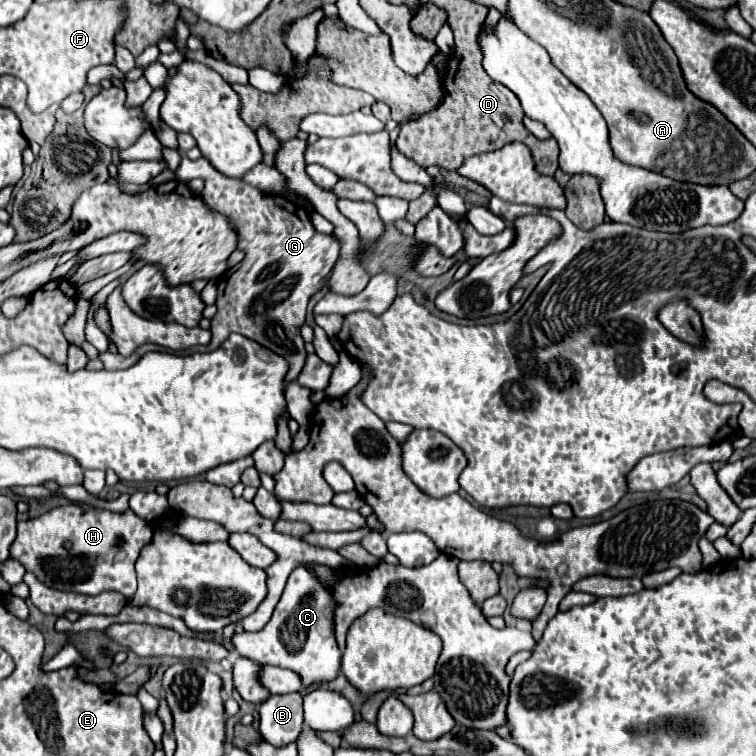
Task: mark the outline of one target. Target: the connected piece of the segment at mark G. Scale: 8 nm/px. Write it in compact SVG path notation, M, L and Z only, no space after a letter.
M183 155L179 167L175 169L175 177L179 181L187 181L187 177L201 177L205 181L205 189L203 189L201 197L215 211L221 211L223 215L231 217L233 227L239 231L239 249L245 251L245 259L231 269L225 283L217 283L217 315L211 319L213 339L205 347L205 351L217 349L229 337L229 333L237 331L261 345L267 345L269 349L273 349L273 351L281 353L285 359L289 359L289 373L293 373L293 371L301 373L305 359L307 359L307 351L303 347L305 343L301 341L299 329L305 323L307 303L309 303L311 295L321 287L321 281L327 277L327 273L333 269L335 261L339 259L341 241L335 235L319 233L313 227L309 213L303 207L297 207L289 199L279 197L279 195L259 193L257 187L245 185L241 179L225 177L205 157L191 161L189 157Z

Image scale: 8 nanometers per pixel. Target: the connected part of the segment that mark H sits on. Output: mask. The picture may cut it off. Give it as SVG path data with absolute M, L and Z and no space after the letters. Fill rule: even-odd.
M61 505L53 507L51 511L43 513L41 517L19 521L17 523L17 537L11 547L11 557L19 561L25 571L33 573L41 583L45 583L51 589L59 591L73 591L83 595L99 595L101 591L117 591L125 597L131 597L137 589L135 579L135 561L139 557L139 551L145 543L151 539L151 527L147 521L143 521L139 515L135 515L131 509L123 513L113 513L105 509L85 511L77 505ZM65 543L71 543L67 549Z

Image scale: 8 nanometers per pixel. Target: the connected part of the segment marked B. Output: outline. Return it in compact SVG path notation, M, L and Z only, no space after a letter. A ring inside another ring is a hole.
M299 693L269 695L259 705L259 715L261 737L275 747L283 747L295 741L303 729L303 699Z

